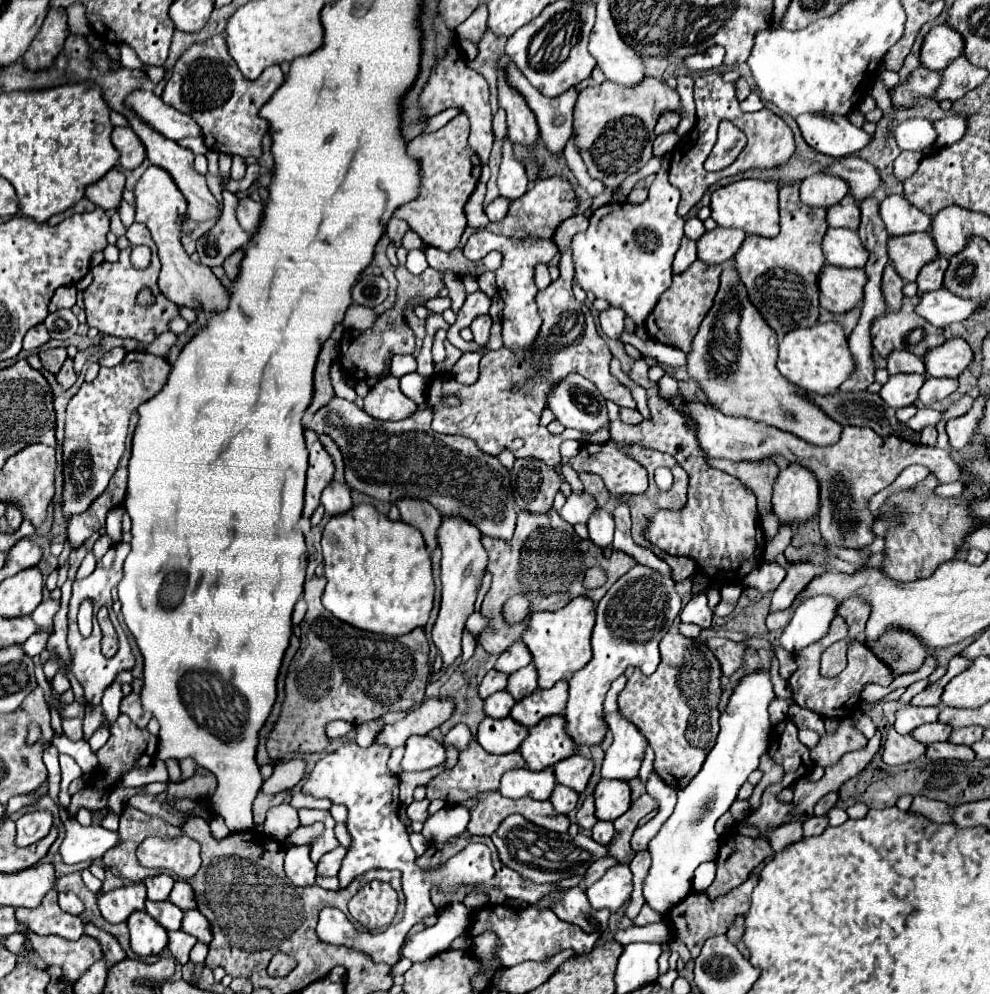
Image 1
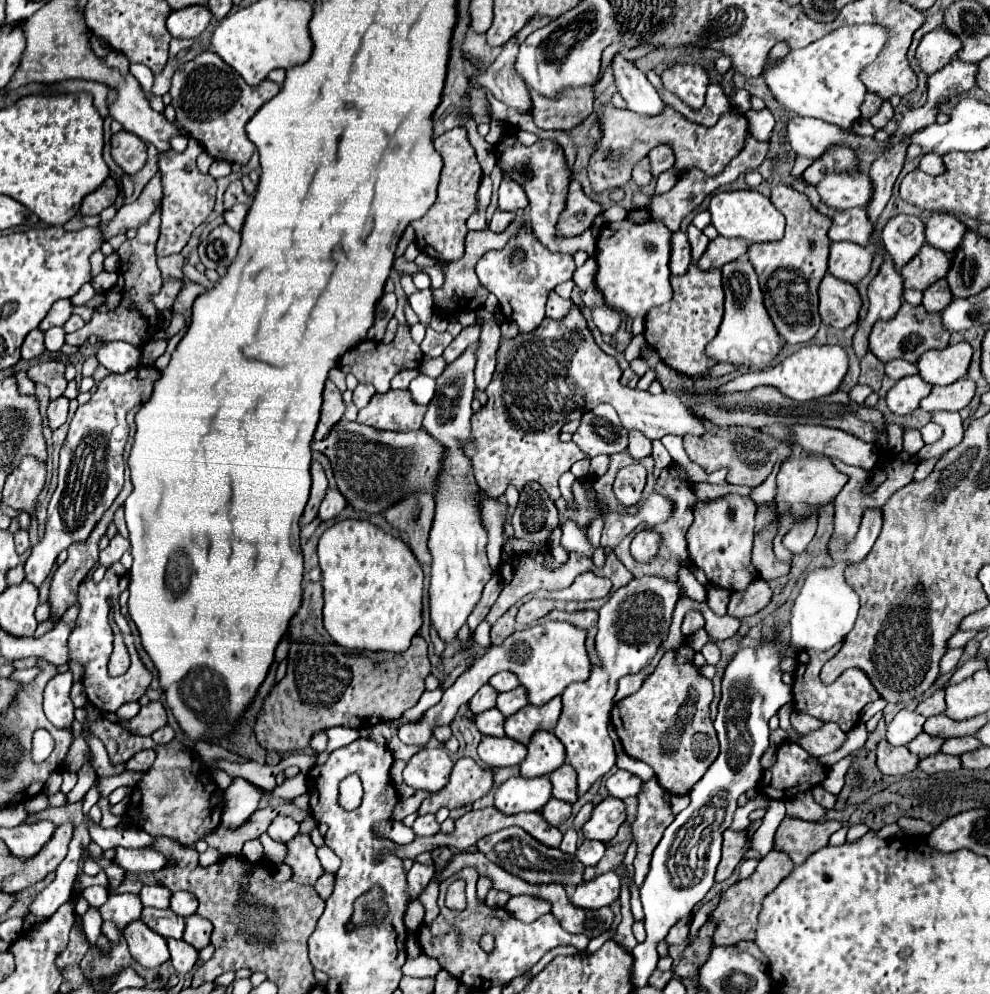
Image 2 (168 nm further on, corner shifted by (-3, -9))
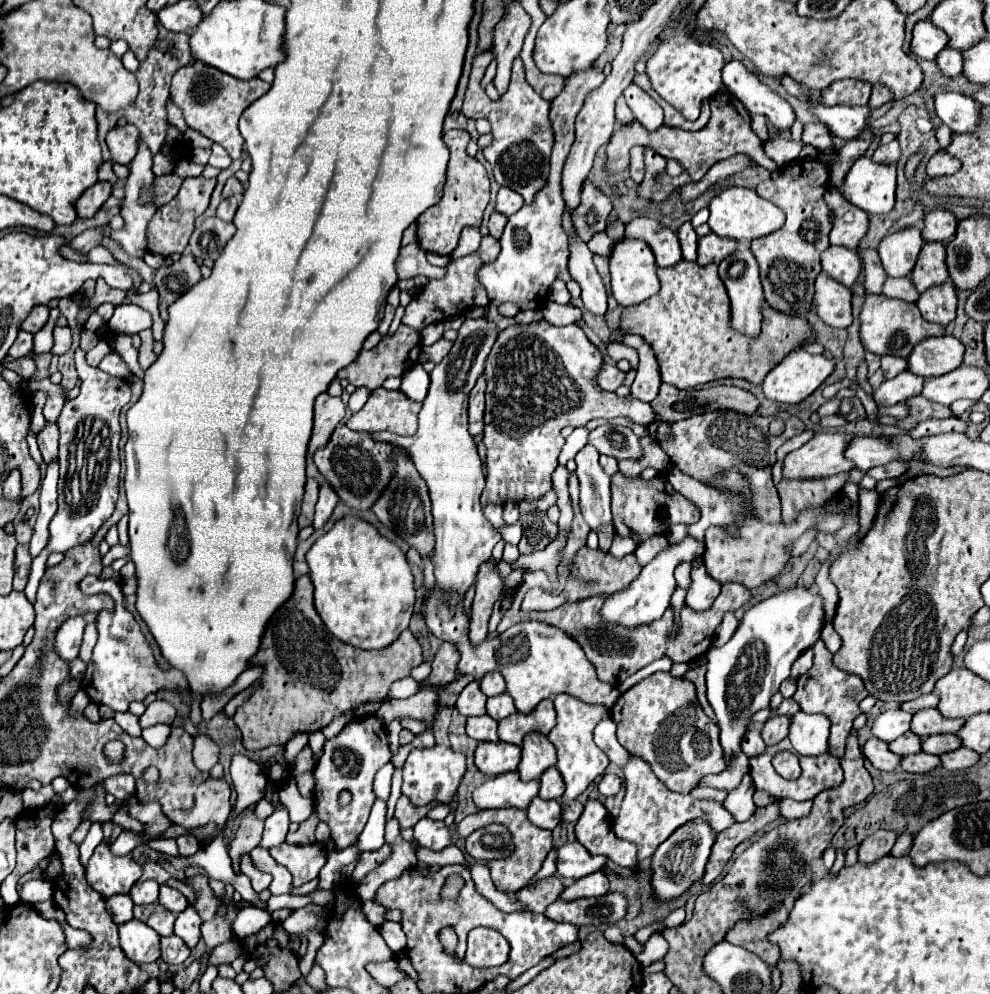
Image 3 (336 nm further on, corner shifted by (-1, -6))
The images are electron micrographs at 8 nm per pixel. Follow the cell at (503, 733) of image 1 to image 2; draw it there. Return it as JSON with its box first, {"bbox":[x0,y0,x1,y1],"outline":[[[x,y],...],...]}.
{"bbox":[478,736,526,768],"outline":[[[484,736],[478,746],[478,756],[490,768],[506,768],[516,766],[526,758],[526,746],[518,744],[512,738],[490,738]]]}

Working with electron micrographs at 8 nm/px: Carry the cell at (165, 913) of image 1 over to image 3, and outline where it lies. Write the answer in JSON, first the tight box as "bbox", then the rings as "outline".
{"bbox":[134,903,176,935],"outline":[[[160,903],[152,905],[136,905],[134,907],[134,917],[146,925],[150,925],[154,931],[160,935],[172,935],[174,933],[174,921],[176,915],[168,909],[164,909]]]}

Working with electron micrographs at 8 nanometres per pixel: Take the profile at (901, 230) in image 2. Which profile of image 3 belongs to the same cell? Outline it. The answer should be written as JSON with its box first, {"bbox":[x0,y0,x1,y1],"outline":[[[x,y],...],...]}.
{"bbox":[878,227,924,277],"outline":[[[904,227],[886,235],[878,245],[878,253],[888,277],[908,277],[922,245],[924,239],[918,227]]]}

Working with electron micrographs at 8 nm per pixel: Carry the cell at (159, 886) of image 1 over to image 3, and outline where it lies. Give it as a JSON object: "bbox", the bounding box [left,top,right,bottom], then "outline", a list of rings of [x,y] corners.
{"bbox":[130,881,160,905],"outline":[[[144,881],[144,883],[136,883],[130,889],[130,897],[136,905],[156,903],[158,901],[158,891],[160,891],[160,885],[156,881]]]}

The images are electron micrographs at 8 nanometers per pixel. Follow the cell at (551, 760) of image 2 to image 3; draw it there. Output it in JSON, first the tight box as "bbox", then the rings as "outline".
{"bbox":[518,733,556,781],"outline":[[[528,733],[522,743],[522,761],[518,773],[522,781],[540,779],[540,775],[556,763],[556,749],[542,733]]]}

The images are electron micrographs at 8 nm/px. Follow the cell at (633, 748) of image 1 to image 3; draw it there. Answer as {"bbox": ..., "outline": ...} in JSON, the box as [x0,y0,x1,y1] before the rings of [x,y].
{"bbox":[598,775,622,797],"outline":[[[604,775],[598,783],[598,791],[604,795],[604,797],[610,797],[610,795],[616,795],[622,787],[622,779],[616,777],[616,775]]]}

